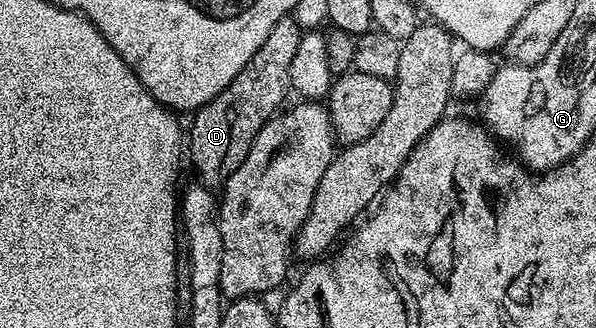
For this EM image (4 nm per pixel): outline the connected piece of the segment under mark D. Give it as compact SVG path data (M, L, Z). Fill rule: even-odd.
M288 16L273 24L273 32L253 52L249 64L237 72L237 76L216 98L205 103L200 110L194 111L189 130L189 162L195 165L199 173L198 181L208 188L222 188L227 178L241 168L249 148L269 119L274 118L284 105L291 90L289 67L293 65L293 55L297 53L297 44L301 44L304 31L300 29L294 17Z

